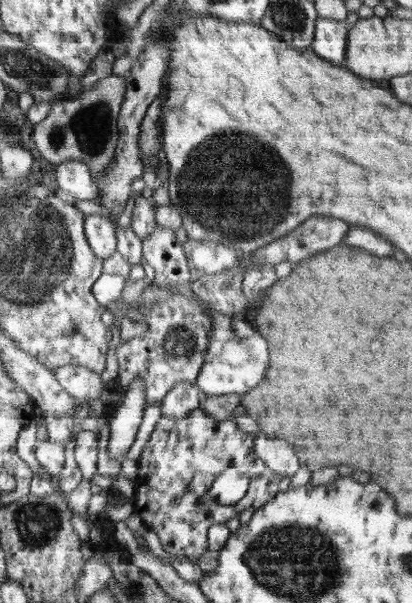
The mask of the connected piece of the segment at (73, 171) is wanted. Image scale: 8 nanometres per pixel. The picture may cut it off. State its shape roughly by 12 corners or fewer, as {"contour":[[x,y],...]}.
{"contour":[[83,161],[54,167],[57,187],[97,201],[101,189]]}

